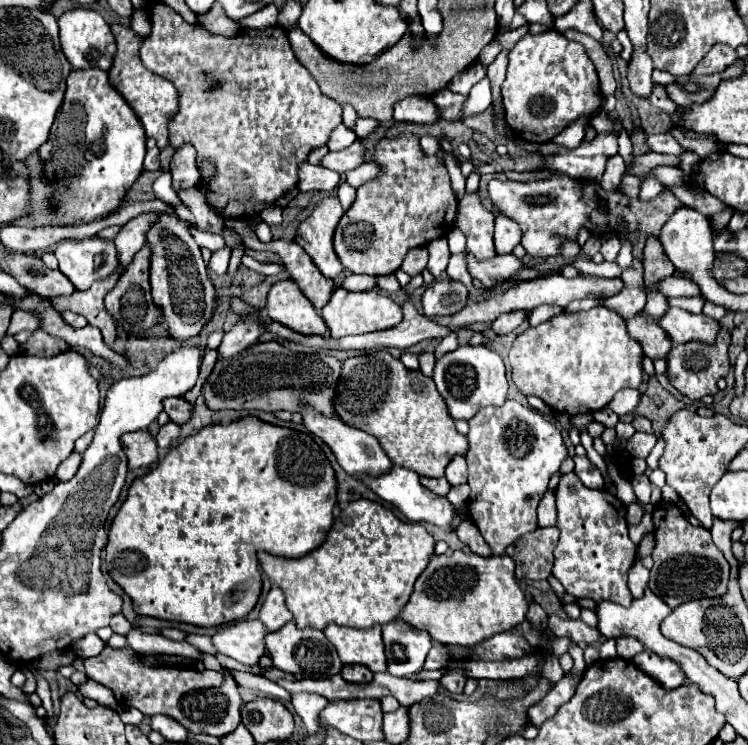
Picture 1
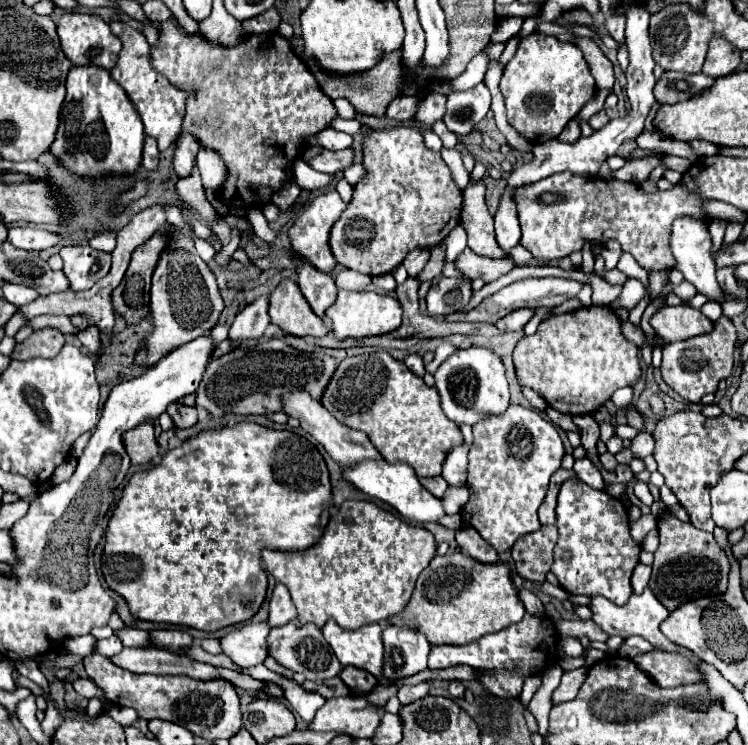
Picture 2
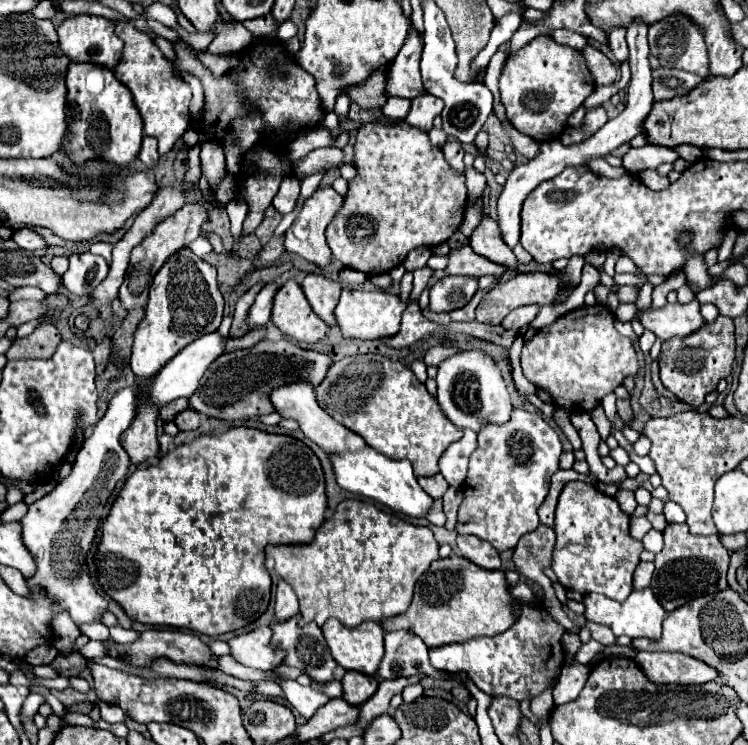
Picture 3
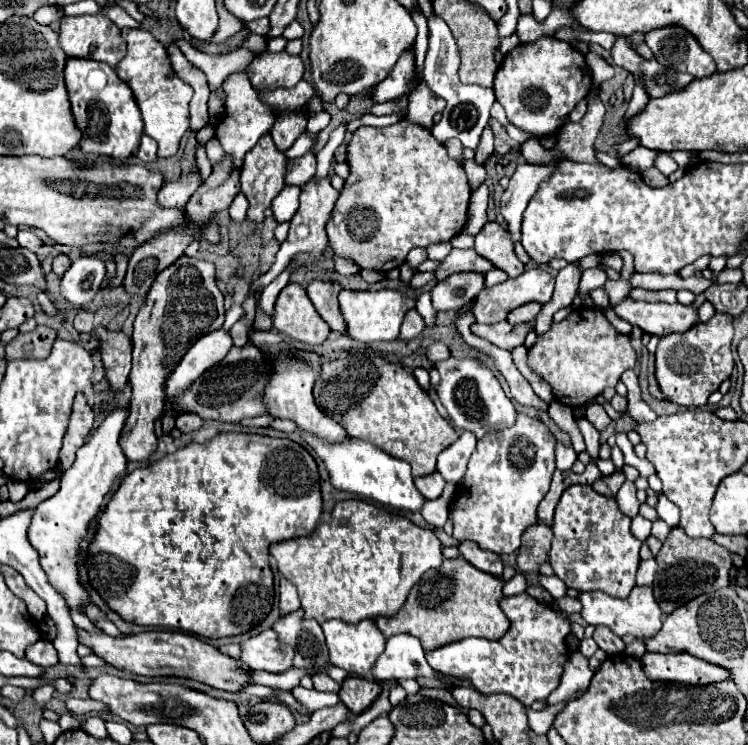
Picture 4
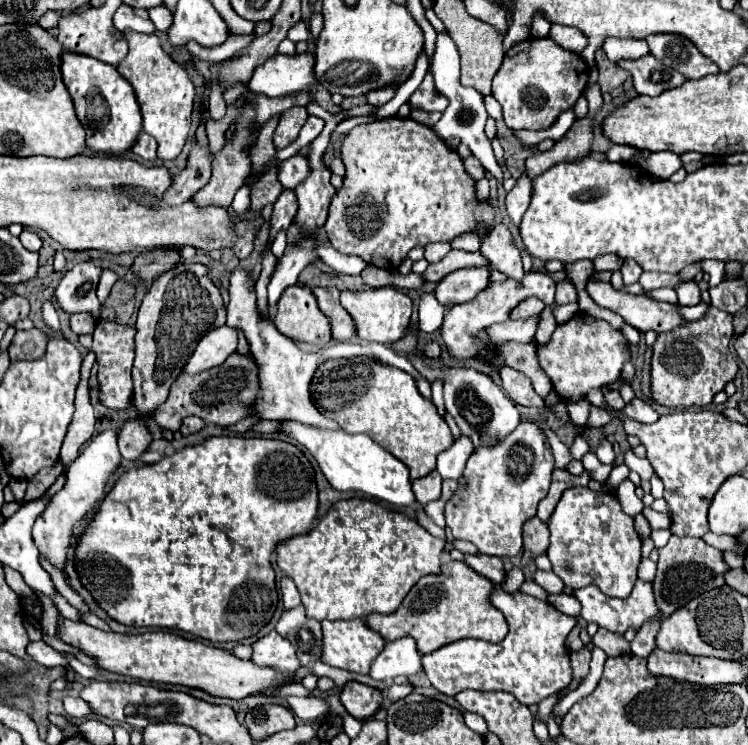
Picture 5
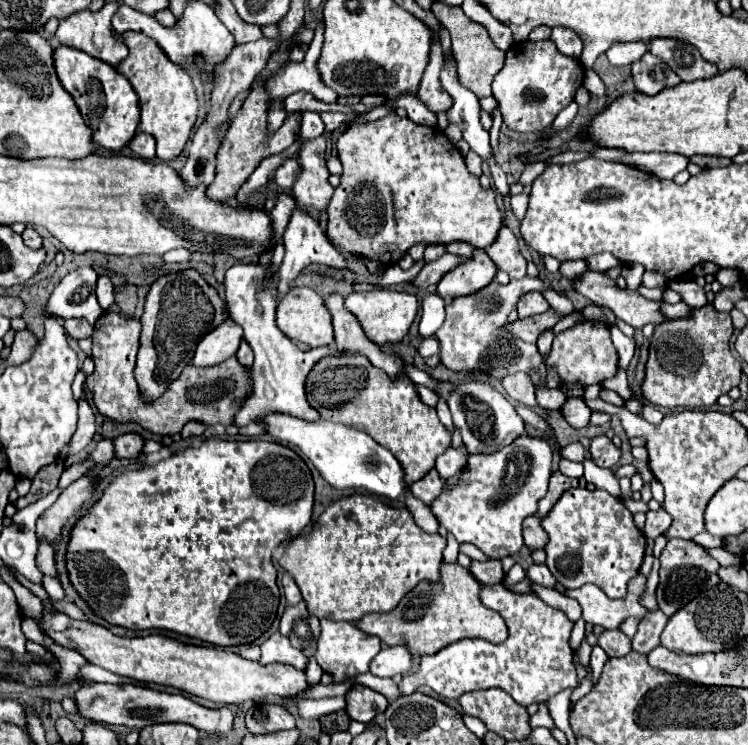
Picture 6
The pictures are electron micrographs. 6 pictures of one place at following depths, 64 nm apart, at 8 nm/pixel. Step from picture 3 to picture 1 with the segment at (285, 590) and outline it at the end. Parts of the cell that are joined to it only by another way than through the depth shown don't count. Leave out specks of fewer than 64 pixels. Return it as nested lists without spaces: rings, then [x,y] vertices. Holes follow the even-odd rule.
[[[272,586],[272,590],[268,592],[268,596],[266,596],[264,604],[262,604],[262,610],[260,610],[260,620],[264,622],[268,632],[278,630],[288,620],[292,620],[292,612],[286,608],[284,592],[278,586]]]

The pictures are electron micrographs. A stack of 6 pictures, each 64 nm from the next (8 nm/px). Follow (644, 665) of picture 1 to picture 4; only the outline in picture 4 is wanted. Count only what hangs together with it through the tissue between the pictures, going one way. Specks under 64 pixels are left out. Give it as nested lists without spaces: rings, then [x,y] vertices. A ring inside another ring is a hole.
[[[648,652],[642,658],[642,666],[650,680],[684,682],[684,684],[696,684],[696,686],[722,682],[732,676],[728,668],[694,658],[686,652],[678,652],[678,654]]]

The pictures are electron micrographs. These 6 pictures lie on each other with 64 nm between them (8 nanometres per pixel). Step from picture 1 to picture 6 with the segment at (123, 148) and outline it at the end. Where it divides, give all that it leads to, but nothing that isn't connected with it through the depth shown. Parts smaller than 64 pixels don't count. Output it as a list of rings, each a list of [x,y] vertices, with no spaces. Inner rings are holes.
[[[64,44],[54,48],[52,58],[60,84],[74,98],[80,114],[86,118],[86,124],[94,130],[94,142],[108,150],[124,148],[136,134],[140,122],[138,96],[130,82],[114,66]]]

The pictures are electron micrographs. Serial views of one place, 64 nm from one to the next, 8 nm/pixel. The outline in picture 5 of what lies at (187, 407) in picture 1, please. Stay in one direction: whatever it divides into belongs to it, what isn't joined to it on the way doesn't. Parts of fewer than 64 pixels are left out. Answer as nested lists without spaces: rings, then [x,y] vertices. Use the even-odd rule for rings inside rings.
[[[186,418],[180,432],[182,436],[188,436],[188,434],[194,434],[194,432],[200,432],[204,428],[204,422],[200,418]]]

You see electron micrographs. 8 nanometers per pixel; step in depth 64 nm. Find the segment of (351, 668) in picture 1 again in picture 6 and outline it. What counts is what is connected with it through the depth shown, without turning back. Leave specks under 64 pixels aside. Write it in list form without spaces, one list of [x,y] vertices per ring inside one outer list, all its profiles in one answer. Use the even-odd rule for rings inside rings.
[[[354,686],[346,694],[346,702],[348,702],[346,706],[348,716],[362,724],[372,722],[378,714],[382,714],[388,708],[388,700],[366,686]]]

